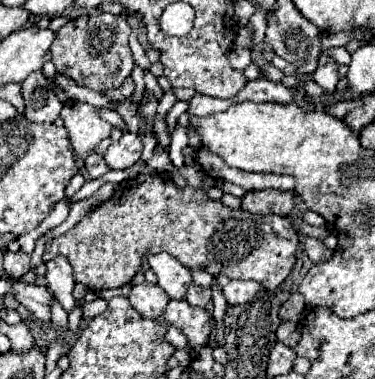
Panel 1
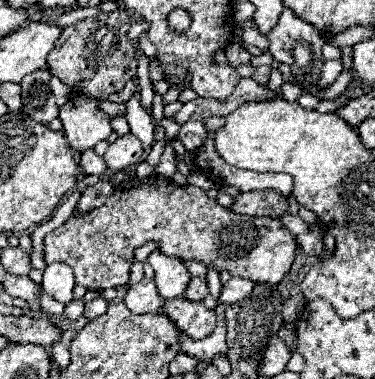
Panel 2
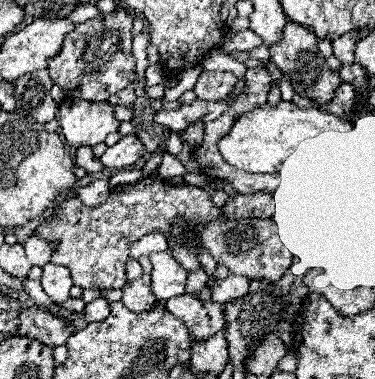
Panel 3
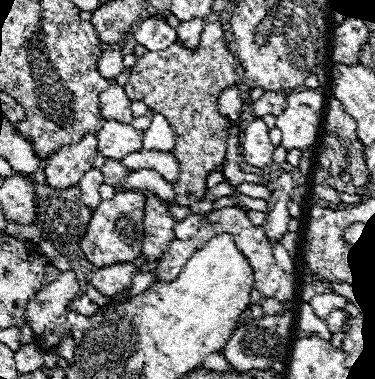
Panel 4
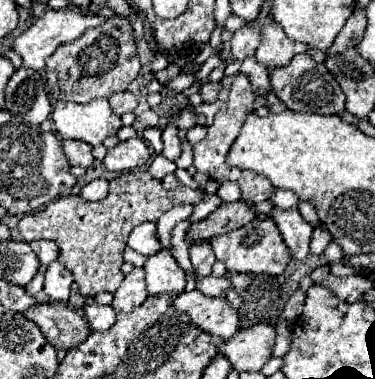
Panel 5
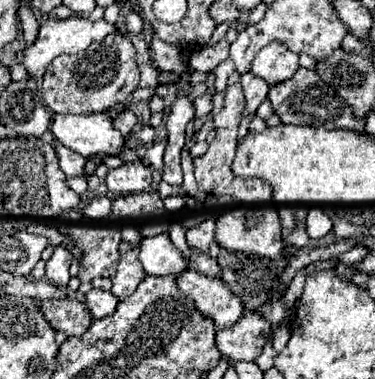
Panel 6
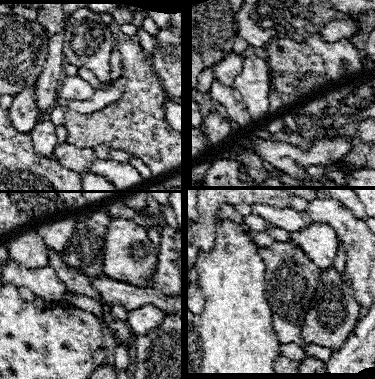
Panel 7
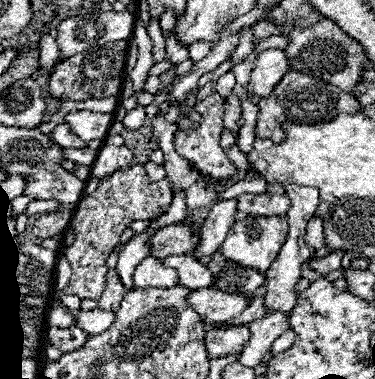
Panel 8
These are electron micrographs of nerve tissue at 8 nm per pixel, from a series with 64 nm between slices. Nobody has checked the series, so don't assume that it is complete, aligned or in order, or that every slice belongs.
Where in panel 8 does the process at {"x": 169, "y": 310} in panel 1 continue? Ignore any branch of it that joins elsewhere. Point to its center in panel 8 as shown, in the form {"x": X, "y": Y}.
{"x": 216, "y": 305}

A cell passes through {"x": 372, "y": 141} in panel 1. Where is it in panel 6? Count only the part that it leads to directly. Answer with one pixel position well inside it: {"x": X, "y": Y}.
{"x": 355, "y": 77}

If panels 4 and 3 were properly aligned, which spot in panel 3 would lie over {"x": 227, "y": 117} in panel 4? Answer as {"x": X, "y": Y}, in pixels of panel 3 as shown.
{"x": 109, "y": 189}

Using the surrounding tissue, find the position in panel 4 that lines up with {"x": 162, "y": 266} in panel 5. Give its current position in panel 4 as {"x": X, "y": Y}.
{"x": 129, "y": 140}

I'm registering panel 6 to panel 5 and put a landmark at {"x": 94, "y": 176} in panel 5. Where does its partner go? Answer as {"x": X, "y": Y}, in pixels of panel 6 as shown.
{"x": 96, "y": 194}

